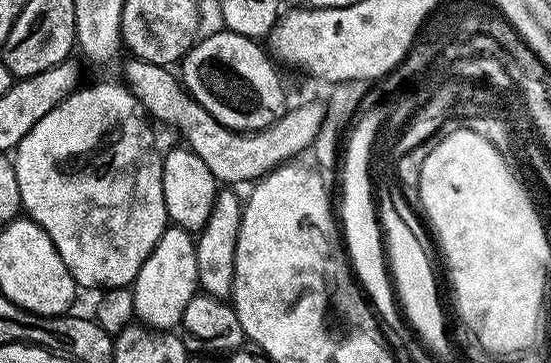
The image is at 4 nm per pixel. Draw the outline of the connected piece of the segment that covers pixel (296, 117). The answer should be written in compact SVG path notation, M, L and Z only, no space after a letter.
M132 57L127 66L126 85L131 87L139 97L139 103L146 108L148 115L156 123L164 122L172 126L184 138L186 149L192 150L213 172L216 183L228 187L238 187L238 182L254 183L263 177L268 170L298 159L302 150L310 151L315 144L315 137L325 117L325 106L321 101L307 102L304 106L292 105L286 114L281 115L273 125L264 130L240 132L225 128L201 104L183 89L178 77L171 75L166 66L158 66L140 58Z

